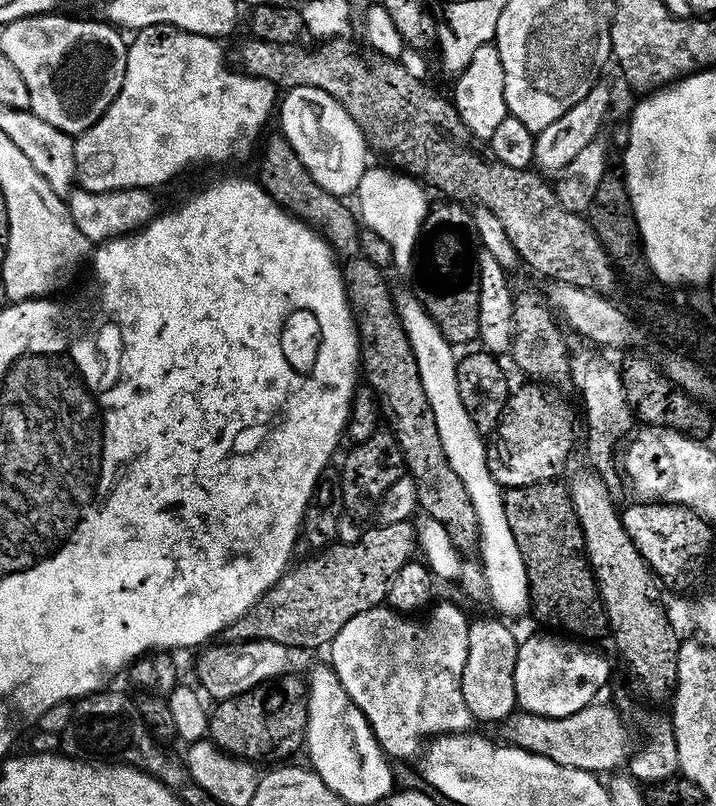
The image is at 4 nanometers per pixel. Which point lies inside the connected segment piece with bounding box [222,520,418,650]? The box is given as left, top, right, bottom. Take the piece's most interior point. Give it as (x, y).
(310, 602)

